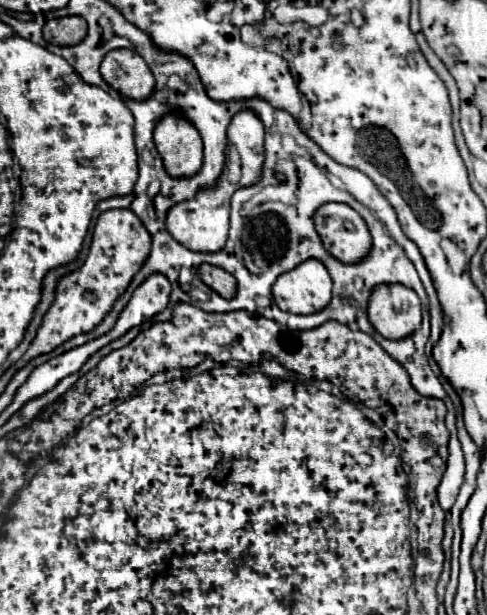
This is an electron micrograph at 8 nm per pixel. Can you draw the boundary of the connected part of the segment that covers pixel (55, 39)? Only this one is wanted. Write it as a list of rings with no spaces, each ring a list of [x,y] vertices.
[[[64,16],[48,20],[43,26],[43,37],[54,46],[74,46],[84,40],[88,30],[86,20],[80,16]]]

